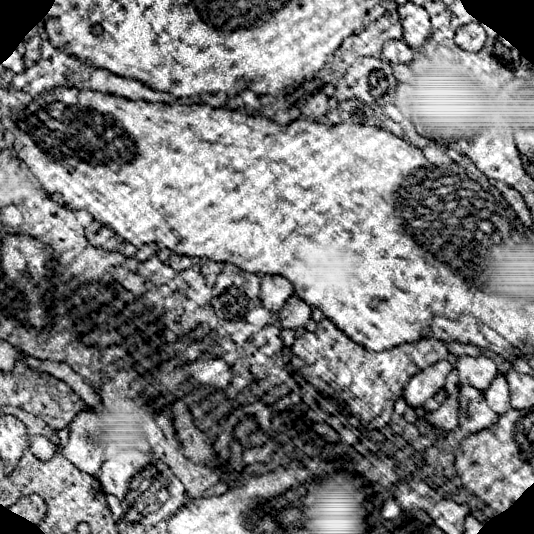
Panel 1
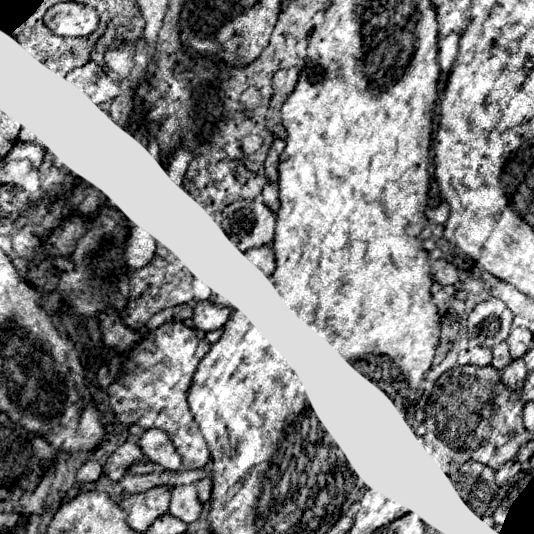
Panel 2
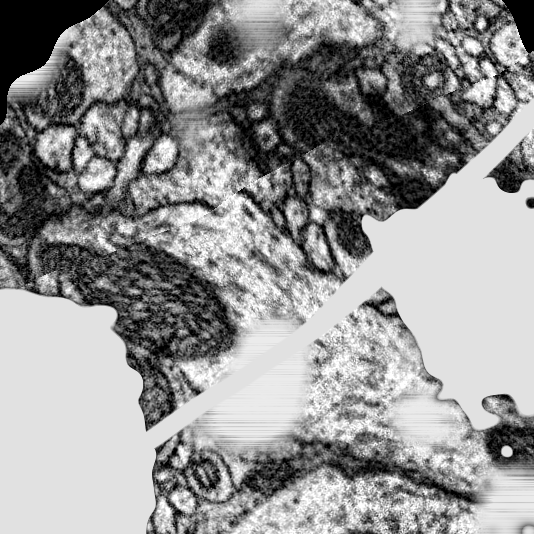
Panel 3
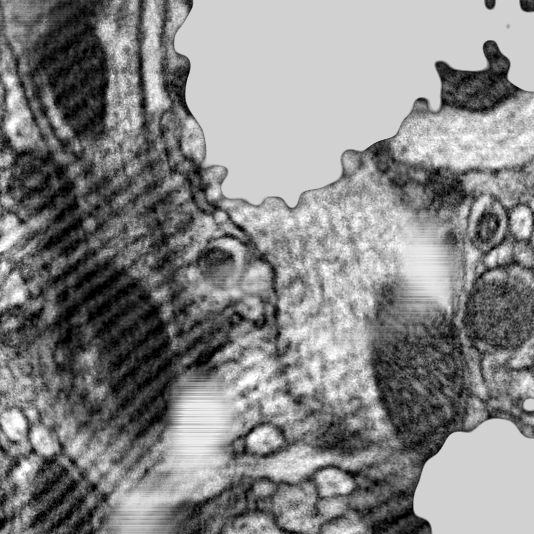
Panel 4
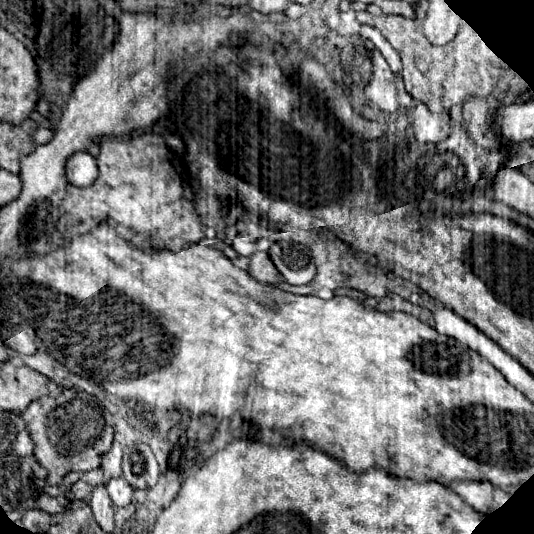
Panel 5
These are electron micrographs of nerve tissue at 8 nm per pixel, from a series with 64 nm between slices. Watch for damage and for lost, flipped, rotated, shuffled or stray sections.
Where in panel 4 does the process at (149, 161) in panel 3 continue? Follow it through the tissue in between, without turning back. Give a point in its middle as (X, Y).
(263, 440)

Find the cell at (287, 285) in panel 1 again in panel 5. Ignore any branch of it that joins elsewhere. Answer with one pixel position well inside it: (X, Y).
(261, 267)

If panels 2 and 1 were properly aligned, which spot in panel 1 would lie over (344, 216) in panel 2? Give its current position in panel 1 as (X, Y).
(238, 197)

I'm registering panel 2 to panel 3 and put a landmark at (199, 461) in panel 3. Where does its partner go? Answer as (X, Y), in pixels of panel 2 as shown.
(479, 337)

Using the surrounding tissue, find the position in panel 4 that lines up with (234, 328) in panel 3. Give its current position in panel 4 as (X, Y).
(390, 302)

